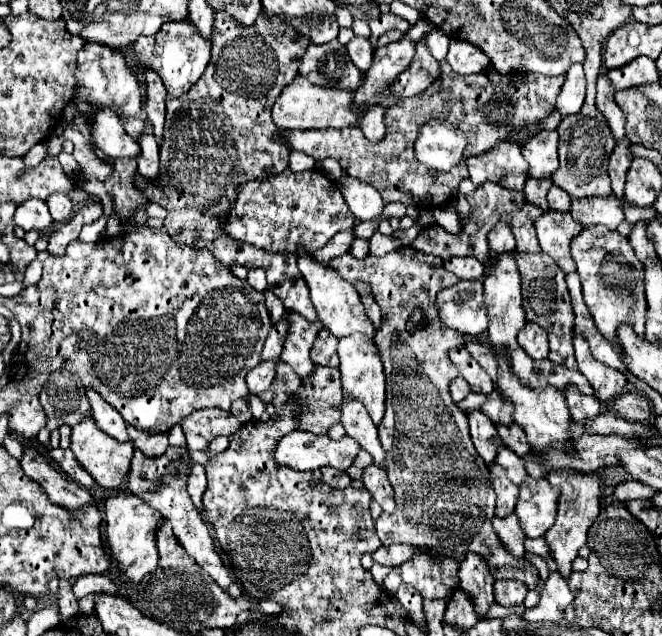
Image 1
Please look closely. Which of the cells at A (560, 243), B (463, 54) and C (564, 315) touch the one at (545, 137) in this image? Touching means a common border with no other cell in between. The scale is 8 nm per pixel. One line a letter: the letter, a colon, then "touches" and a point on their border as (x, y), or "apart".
A: apart
B: apart
C: apart

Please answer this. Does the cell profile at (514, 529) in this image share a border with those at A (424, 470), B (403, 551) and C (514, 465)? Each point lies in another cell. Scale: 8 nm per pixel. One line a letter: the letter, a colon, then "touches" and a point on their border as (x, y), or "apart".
A: touches (501, 540)
B: apart
C: apart

